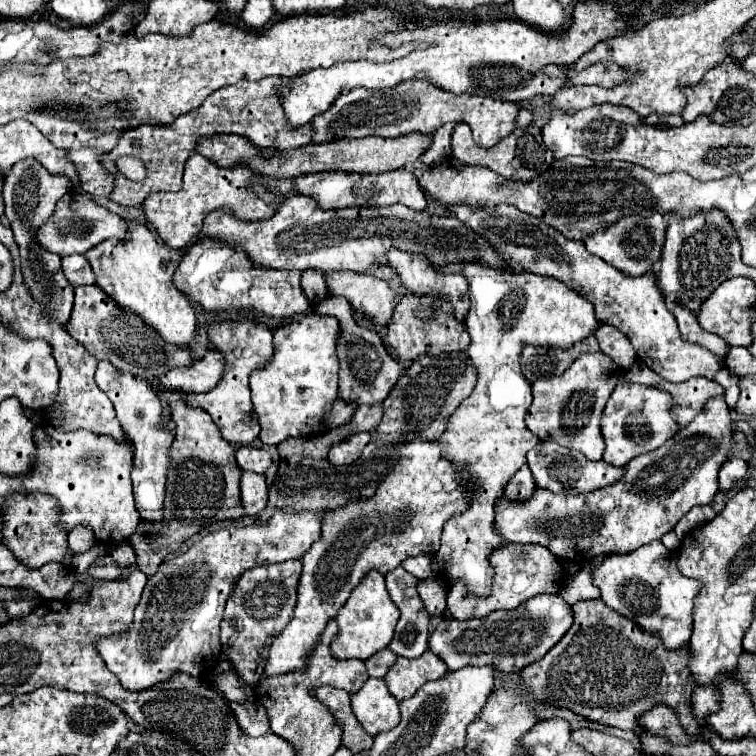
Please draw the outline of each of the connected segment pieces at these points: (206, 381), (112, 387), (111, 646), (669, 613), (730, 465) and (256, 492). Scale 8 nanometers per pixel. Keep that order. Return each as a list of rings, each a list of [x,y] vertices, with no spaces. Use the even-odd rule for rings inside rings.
[[[207,351],[191,367],[177,367],[157,379],[157,389],[183,391],[183,393],[205,393],[213,389],[225,369],[225,361],[217,351]]]
[[[101,361],[95,373],[95,381],[101,391],[111,399],[117,411],[117,419],[121,427],[127,431],[127,437],[135,445],[135,469],[131,473],[133,493],[139,515],[145,521],[161,521],[163,519],[163,499],[165,499],[165,477],[169,467],[169,445],[173,443],[173,425],[169,429],[159,429],[163,405],[157,393],[147,385],[147,381],[137,379],[131,373],[123,373],[113,367],[109,361]]]
[[[283,509],[277,511],[267,525],[219,529],[215,533],[209,533],[205,539],[197,541],[195,545],[191,545],[187,553],[163,561],[159,565],[159,571],[147,579],[147,585],[143,589],[139,605],[135,607],[135,617],[129,629],[125,629],[121,635],[99,637],[95,641],[95,647],[103,657],[105,665],[109,667],[109,671],[119,677],[119,683],[127,691],[145,691],[157,683],[169,681],[175,673],[189,673],[191,677],[201,677],[203,669],[207,669],[221,651],[219,625],[221,625],[225,601],[233,591],[237,577],[241,577],[245,569],[257,565],[301,559],[309,551],[311,543],[317,541],[317,537],[321,537],[321,521],[323,521],[323,513],[313,513],[313,511],[291,513],[289,509]]]
[[[653,541],[649,545],[643,545],[631,553],[609,553],[603,557],[599,565],[591,565],[591,559],[583,563],[583,567],[591,567],[591,577],[593,585],[599,587],[601,599],[617,613],[627,615],[631,621],[635,621],[643,631],[647,633],[657,633],[661,641],[667,645],[667,649],[677,649],[689,643],[691,637],[691,627],[693,627],[693,599],[697,597],[701,589],[701,581],[697,579],[687,579],[679,573],[677,569],[677,553],[665,549],[661,541]]]
[[[729,457],[729,459],[723,463],[723,467],[719,469],[719,489],[721,489],[723,493],[731,491],[731,487],[733,487],[735,483],[739,483],[739,481],[745,479],[747,471],[749,471],[749,465],[747,465],[741,457]]]
[[[243,473],[241,477],[241,501],[247,515],[257,515],[261,509],[265,509],[269,499],[265,475],[257,473]]]

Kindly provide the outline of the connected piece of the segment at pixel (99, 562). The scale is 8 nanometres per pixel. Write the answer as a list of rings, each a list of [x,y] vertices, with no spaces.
[[[103,555],[87,567],[87,575],[91,579],[117,579],[121,575],[121,569],[109,555]]]

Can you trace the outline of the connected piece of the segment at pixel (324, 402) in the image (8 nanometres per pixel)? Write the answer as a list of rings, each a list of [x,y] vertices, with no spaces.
[[[307,311],[299,321],[283,325],[273,333],[273,359],[251,373],[251,397],[259,417],[259,439],[279,445],[289,437],[319,435],[321,417],[337,397],[337,339],[341,327],[335,317]]]

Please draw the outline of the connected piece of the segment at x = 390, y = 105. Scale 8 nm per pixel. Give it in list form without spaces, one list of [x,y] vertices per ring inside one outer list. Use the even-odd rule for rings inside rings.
[[[415,75],[407,81],[403,81],[401,85],[395,85],[395,89],[353,89],[349,93],[343,93],[337,97],[337,101],[331,105],[331,109],[327,109],[327,113],[321,113],[313,119],[313,143],[327,143],[339,137],[369,137],[369,135],[381,135],[381,137],[401,137],[405,133],[411,131],[419,131],[419,133],[435,133],[441,125],[453,121],[453,123],[469,123],[469,127],[473,129],[473,139],[481,145],[481,147],[493,147],[499,139],[503,139],[505,135],[509,135],[515,129],[515,119],[519,113],[519,105],[517,103],[509,103],[509,101],[501,101],[501,99],[493,99],[493,97],[479,97],[479,95],[455,95],[449,91],[443,91],[439,87],[435,87],[425,75]]]

